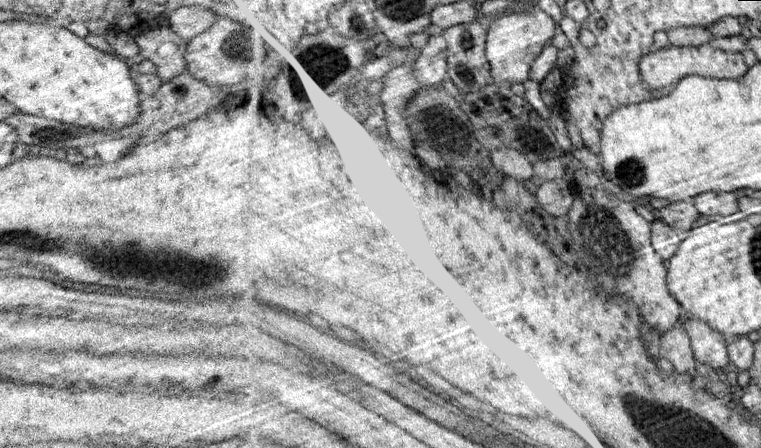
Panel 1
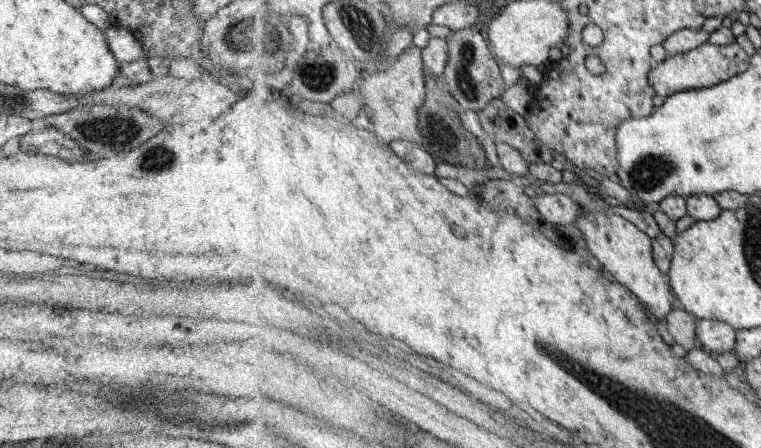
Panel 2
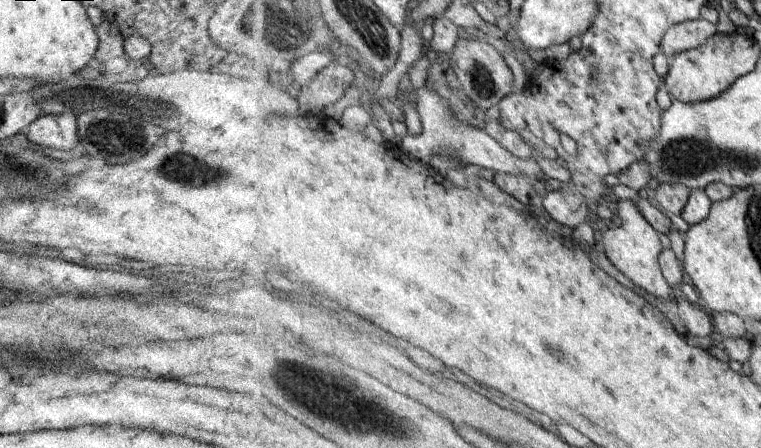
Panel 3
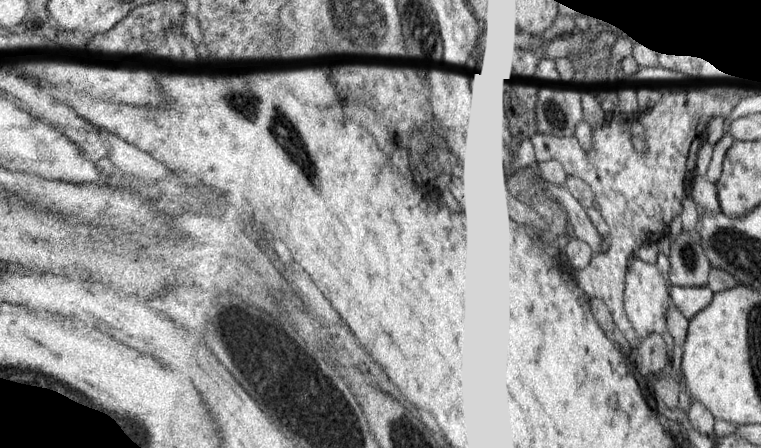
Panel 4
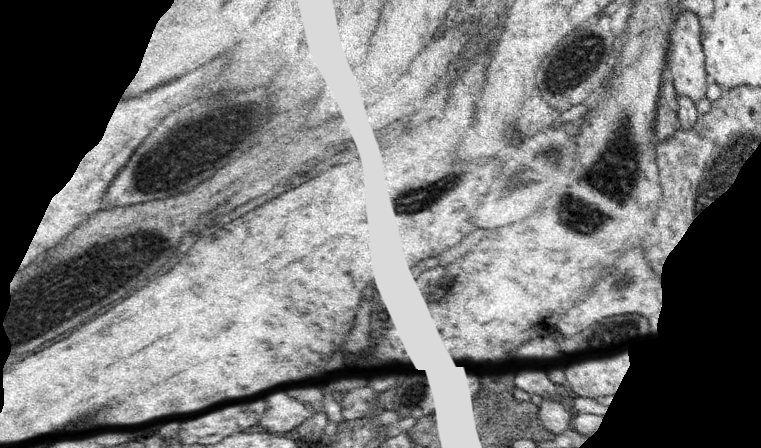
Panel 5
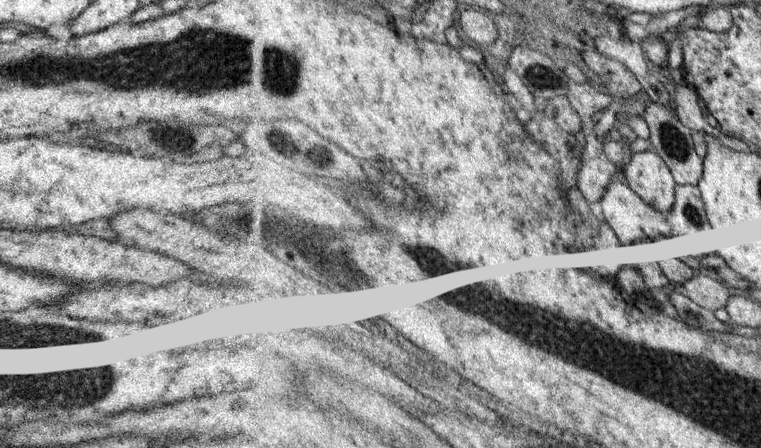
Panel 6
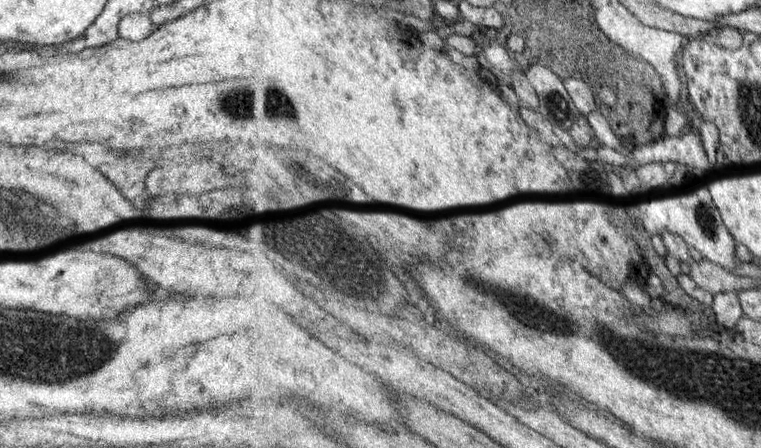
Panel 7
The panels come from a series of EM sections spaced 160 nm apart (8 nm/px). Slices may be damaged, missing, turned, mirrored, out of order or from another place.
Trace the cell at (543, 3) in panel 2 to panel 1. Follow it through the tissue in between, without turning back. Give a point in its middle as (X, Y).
(517, 38)

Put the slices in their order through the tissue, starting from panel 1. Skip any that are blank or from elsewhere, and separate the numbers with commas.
1, 2, 3, 4, 5, 6, 7

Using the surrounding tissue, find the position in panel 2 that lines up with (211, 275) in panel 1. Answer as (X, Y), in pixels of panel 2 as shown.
(222, 265)

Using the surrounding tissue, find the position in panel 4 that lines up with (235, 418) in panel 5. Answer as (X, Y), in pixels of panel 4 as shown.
(622, 308)

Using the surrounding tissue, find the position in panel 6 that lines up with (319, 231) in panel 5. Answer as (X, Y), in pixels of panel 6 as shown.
(396, 265)

